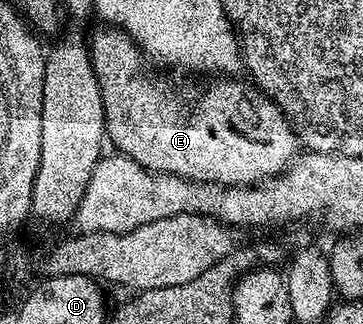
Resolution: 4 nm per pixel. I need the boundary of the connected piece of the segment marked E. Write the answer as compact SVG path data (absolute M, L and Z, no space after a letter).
M99 27L92 37L89 37L89 52L91 54L91 66L97 75L97 83L101 87L101 99L103 100L103 128L108 142L116 145L122 156L133 159L142 169L149 169L152 173L167 173L171 177L184 177L186 181L208 181L214 185L258 185L259 182L275 177L282 173L292 161L296 160L301 149L301 142L295 136L295 128L287 120L287 116L271 102L269 97L260 95L254 88L246 89L239 79L215 79L211 86L204 91L203 97L199 97L190 105L187 101L179 101L179 97L167 85L158 85L153 78L147 74L143 66L144 54L138 45L127 36L126 33L114 27Z

